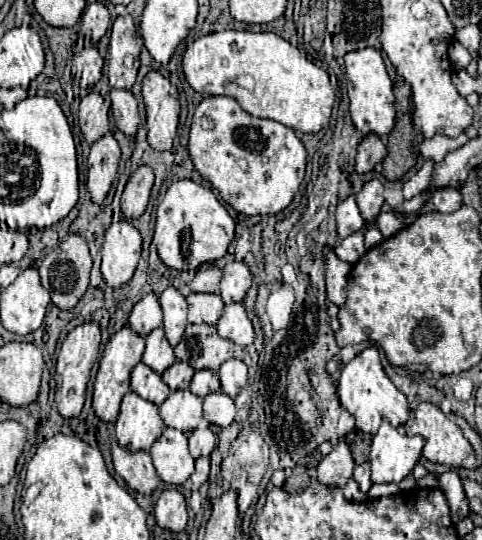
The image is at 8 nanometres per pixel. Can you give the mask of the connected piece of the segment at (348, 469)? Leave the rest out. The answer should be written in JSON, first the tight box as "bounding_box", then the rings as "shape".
{"bounding_box":[318,438,354,486],"shape":[[[344,438],[318,464],[318,480],[326,486],[344,486],[354,472],[354,458]]]}

